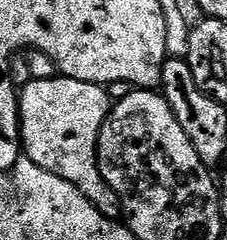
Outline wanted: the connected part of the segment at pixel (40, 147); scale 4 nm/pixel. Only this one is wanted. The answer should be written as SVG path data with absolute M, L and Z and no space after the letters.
M35 77L18 92L20 119L18 130L21 132L21 151L41 169L69 181L75 187L86 188L87 182L91 178L94 180L97 175L99 134L107 116L111 114L113 99L107 96L108 88L98 83L86 83L66 77L54 78Z

